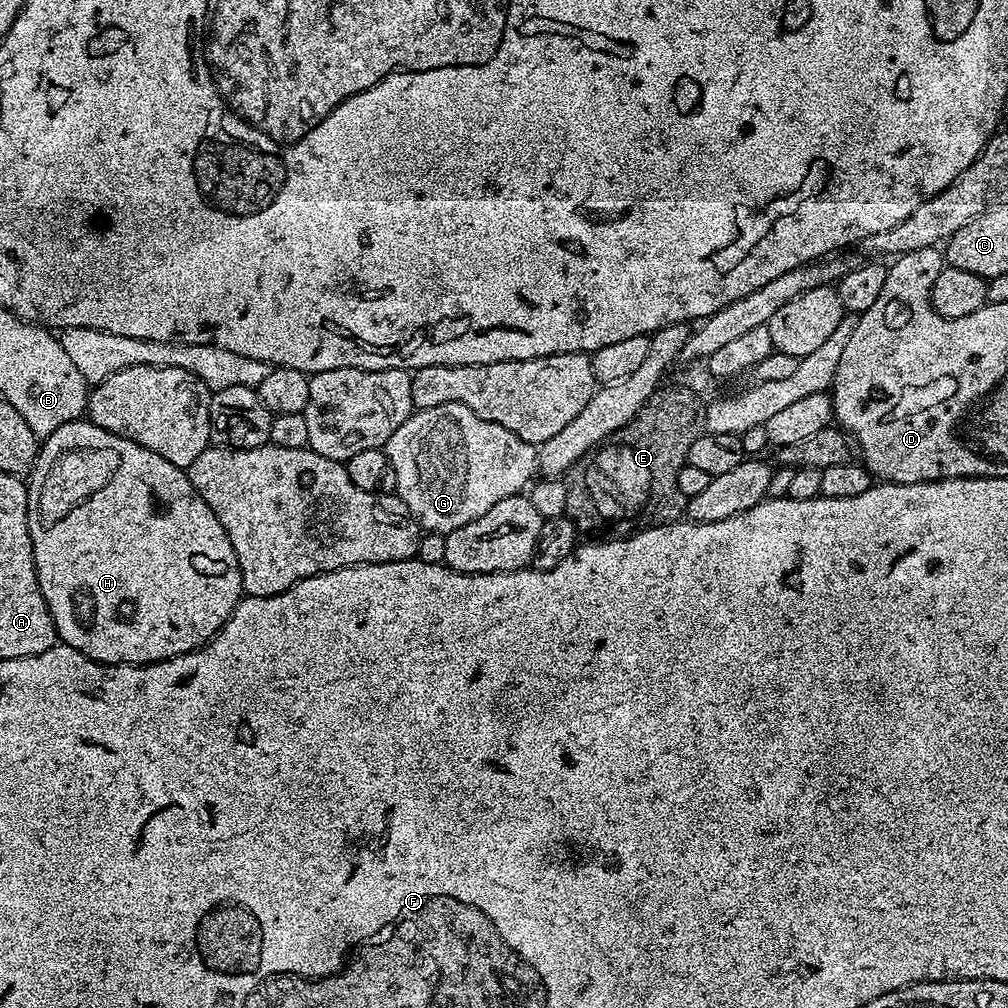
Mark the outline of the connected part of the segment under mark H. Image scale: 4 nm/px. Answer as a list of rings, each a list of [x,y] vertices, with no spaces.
[[[81,418],[66,422],[58,426],[54,434],[43,437],[31,476],[44,476],[44,472],[48,472],[48,460],[52,460],[52,444],[72,444],[72,448],[116,448],[116,452],[120,452],[120,460],[124,460],[124,468],[120,468],[120,476],[116,476],[116,484],[112,484],[108,492],[100,492],[100,496],[96,496],[92,504],[84,504],[80,512],[72,512],[72,516],[68,516],[64,524],[56,524],[52,532],[36,532],[36,537],[32,540],[38,586],[42,590],[42,598],[46,598],[46,606],[50,610],[50,618],[56,627],[57,637],[74,650],[86,654],[91,660],[97,660],[99,664],[157,664],[160,660],[169,660],[192,652],[196,648],[203,648],[232,616],[232,611],[245,595],[245,590],[234,546],[230,546],[230,538],[226,530],[222,530],[222,522],[214,518],[214,510],[210,510],[210,506],[202,502],[202,498],[188,481],[187,471],[166,462],[166,458],[154,454],[154,450],[146,450],[146,446],[138,446],[118,434],[110,434],[94,426],[91,420]]]

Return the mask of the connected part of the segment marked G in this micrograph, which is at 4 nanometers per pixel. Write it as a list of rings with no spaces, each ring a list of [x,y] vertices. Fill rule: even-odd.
[[[446,402],[442,406],[421,408],[413,411],[408,420],[402,422],[402,426],[398,426],[398,430],[394,430],[394,434],[390,434],[386,451],[390,466],[396,475],[395,495],[399,496],[401,502],[407,506],[410,514],[420,523],[420,527],[425,533],[439,532],[447,534],[458,530],[458,526],[466,526],[466,522],[474,522],[474,518],[482,518],[482,514],[486,514],[486,510],[490,510],[490,506],[498,506],[498,502],[502,502],[502,498],[521,495],[529,487],[530,481],[533,479],[538,448],[537,445],[527,444],[525,440],[518,438],[510,430],[506,430],[506,426],[498,426],[498,422],[490,422],[489,420],[478,418],[478,414],[474,414],[474,410],[470,410],[458,402]]]

